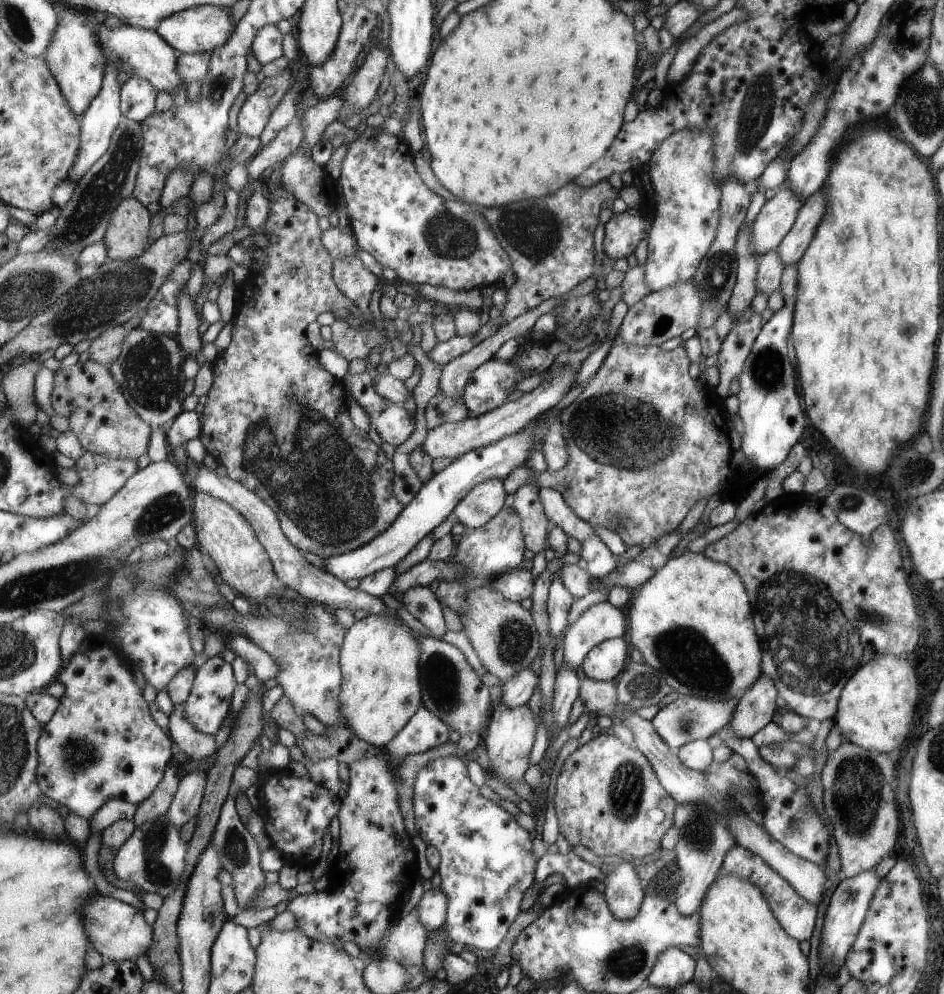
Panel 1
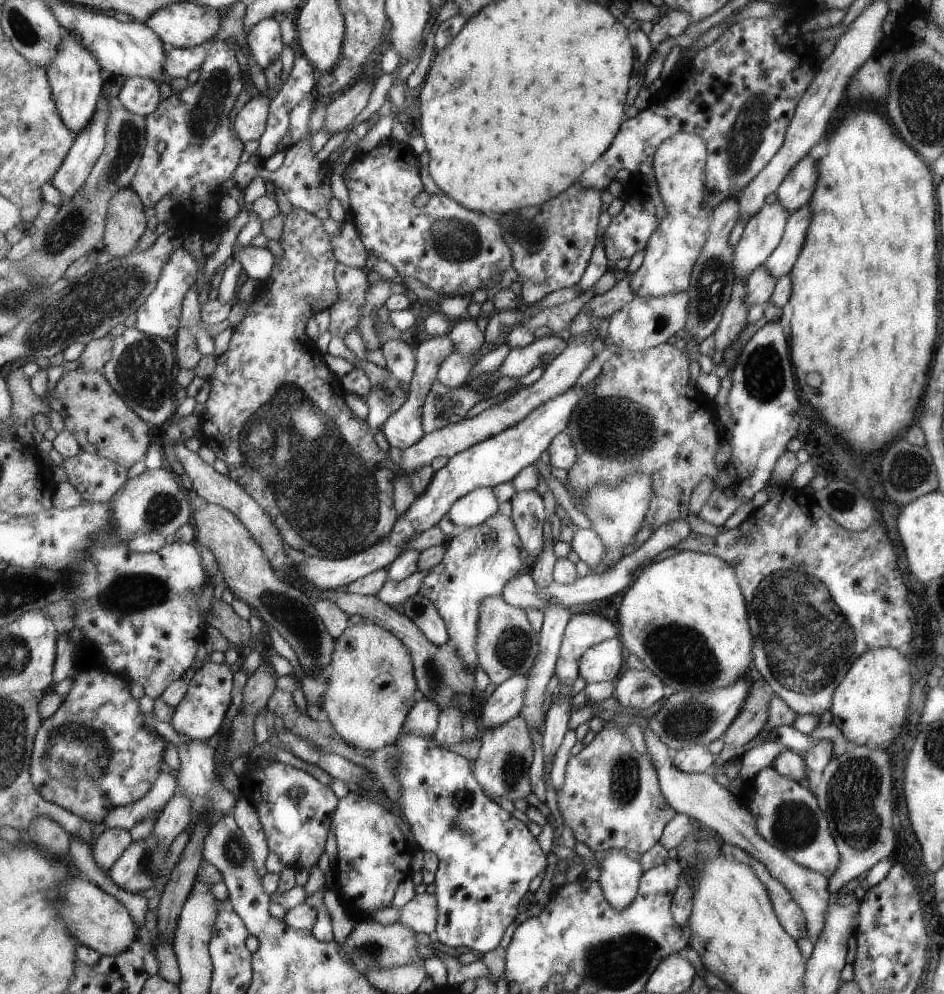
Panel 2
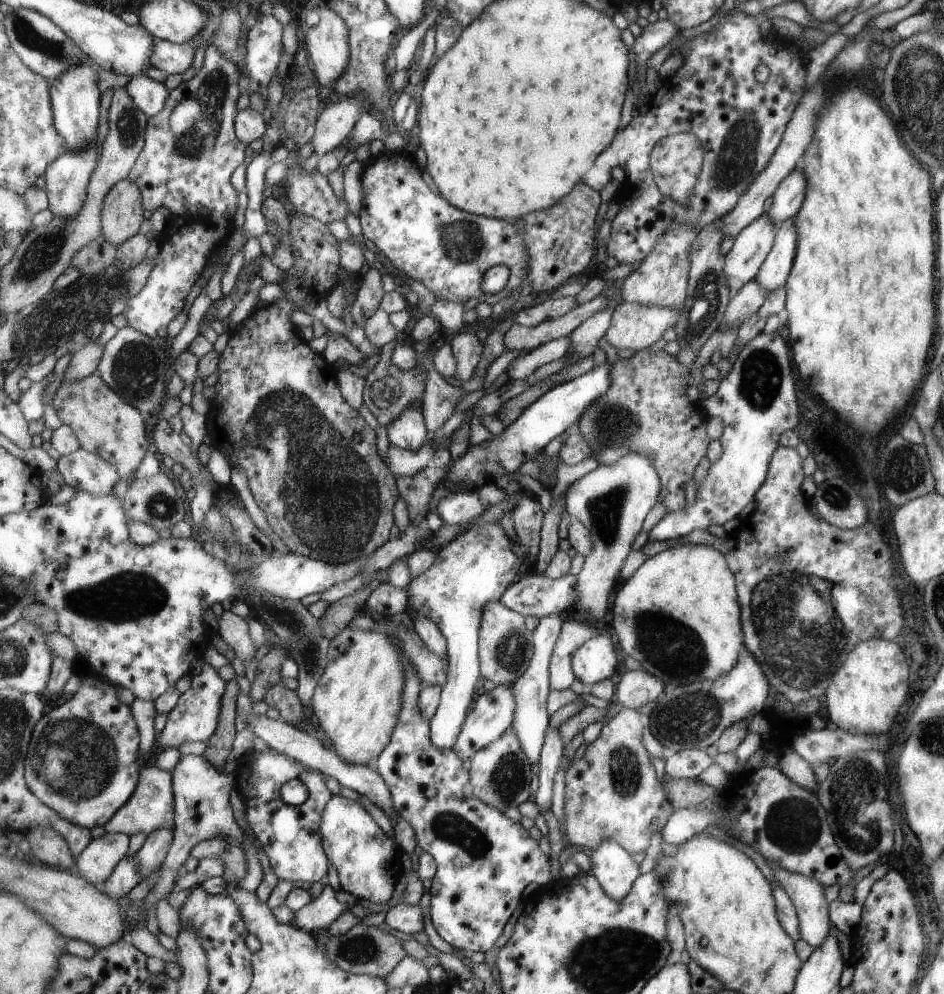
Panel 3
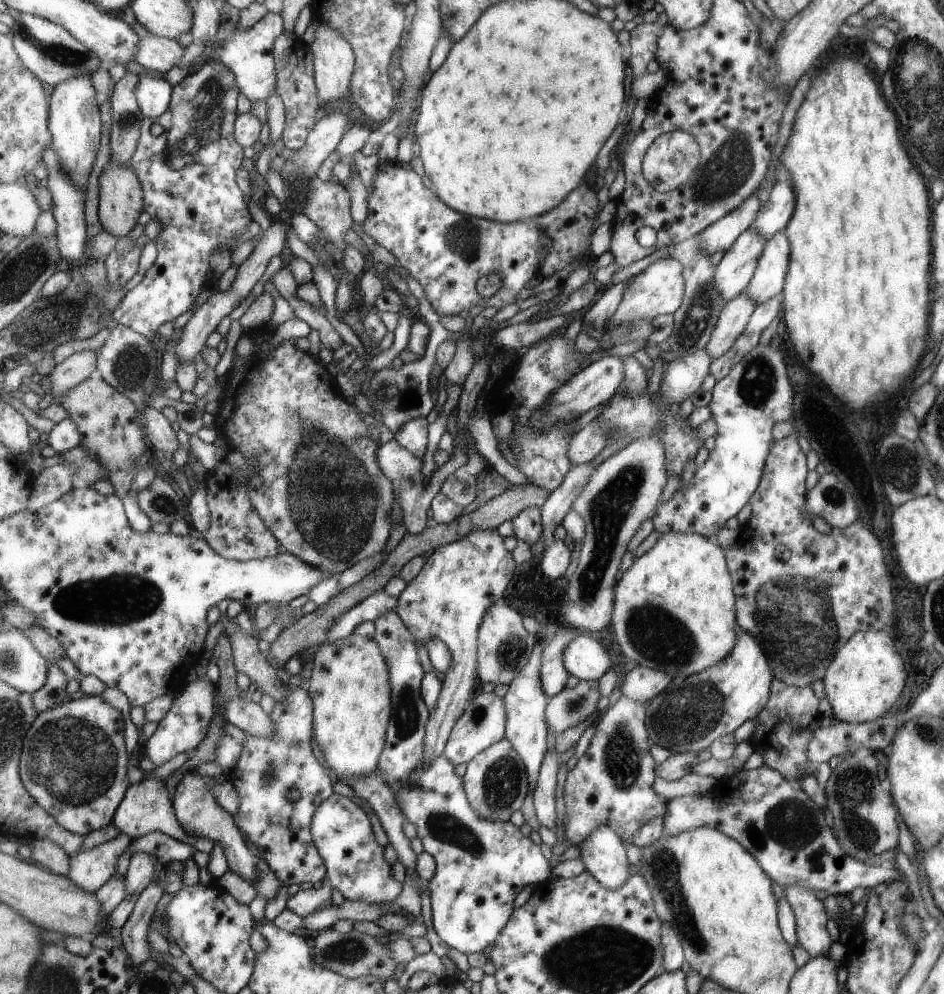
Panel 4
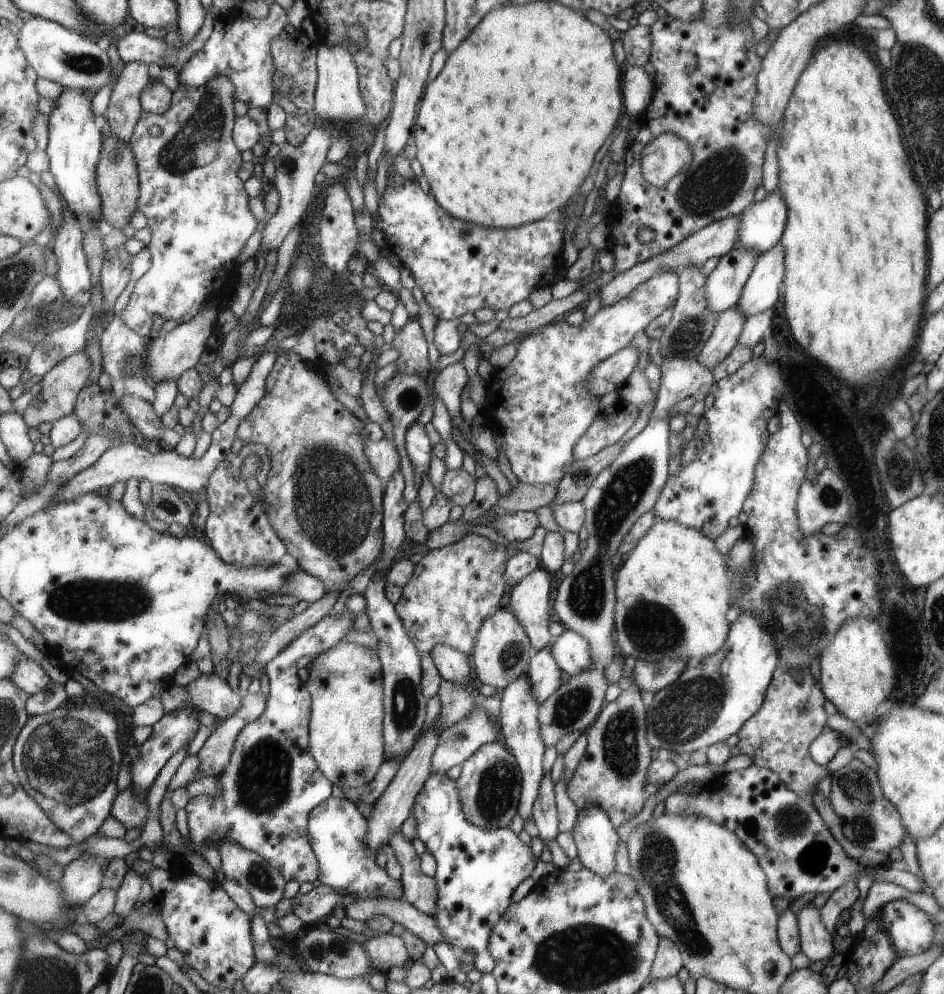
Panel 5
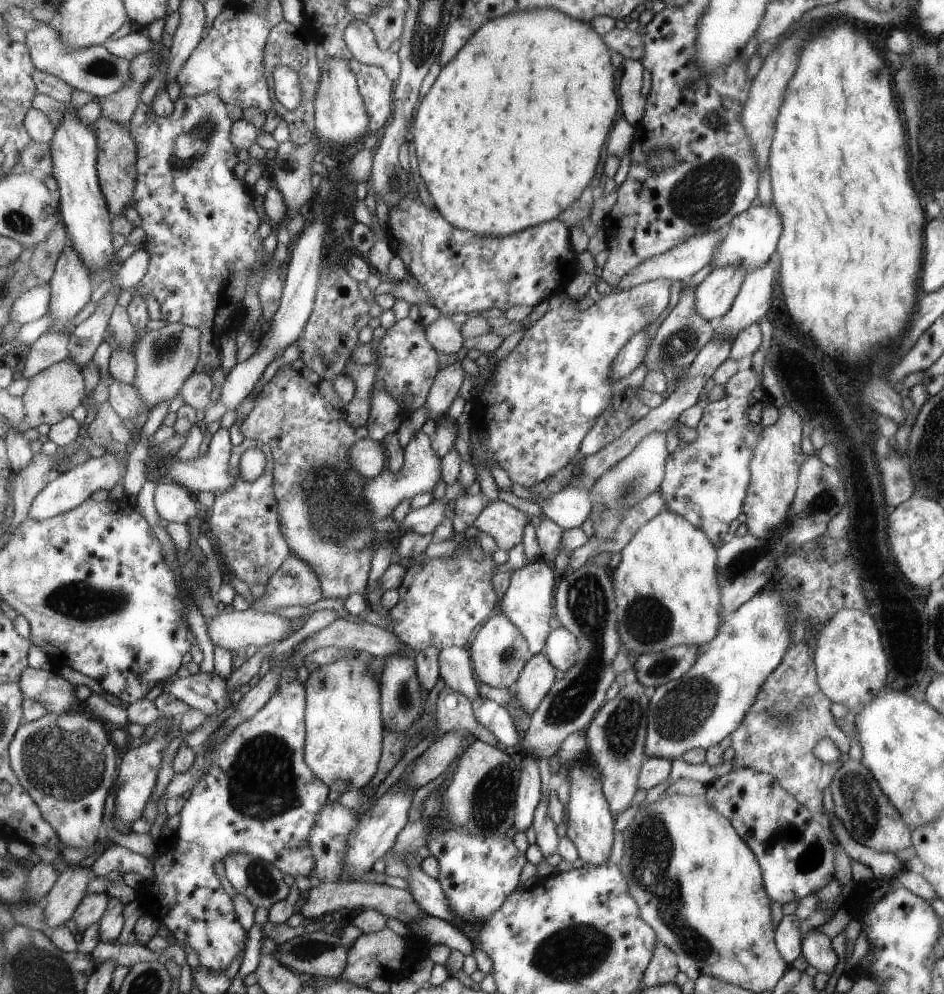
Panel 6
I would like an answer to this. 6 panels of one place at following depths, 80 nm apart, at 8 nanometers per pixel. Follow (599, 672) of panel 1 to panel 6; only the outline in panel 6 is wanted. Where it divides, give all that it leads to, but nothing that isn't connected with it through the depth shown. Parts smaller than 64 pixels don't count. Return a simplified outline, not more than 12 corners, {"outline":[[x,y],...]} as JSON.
{"outline":[[564,626],[553,630],[545,652],[556,669],[567,672],[581,643]]}

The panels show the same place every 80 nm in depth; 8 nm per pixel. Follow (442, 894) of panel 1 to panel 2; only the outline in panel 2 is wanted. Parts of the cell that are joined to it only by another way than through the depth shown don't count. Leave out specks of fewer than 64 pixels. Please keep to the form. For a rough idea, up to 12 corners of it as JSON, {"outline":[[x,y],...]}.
{"outline":[[416,894],[401,908],[400,923],[436,934],[438,896]]}

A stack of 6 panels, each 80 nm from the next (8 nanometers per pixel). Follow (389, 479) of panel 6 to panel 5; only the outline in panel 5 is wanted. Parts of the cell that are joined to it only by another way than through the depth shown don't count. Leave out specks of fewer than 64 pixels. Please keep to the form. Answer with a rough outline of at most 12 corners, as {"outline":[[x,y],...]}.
{"outline":[[424,424],[408,427],[414,484],[429,472],[433,444]]}

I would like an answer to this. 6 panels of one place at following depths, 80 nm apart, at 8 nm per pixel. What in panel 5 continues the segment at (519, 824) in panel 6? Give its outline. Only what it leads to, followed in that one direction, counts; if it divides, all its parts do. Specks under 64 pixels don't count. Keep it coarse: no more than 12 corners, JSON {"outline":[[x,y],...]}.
{"outline":[[527,673],[502,692],[502,739],[532,815],[544,777],[541,705]]}

